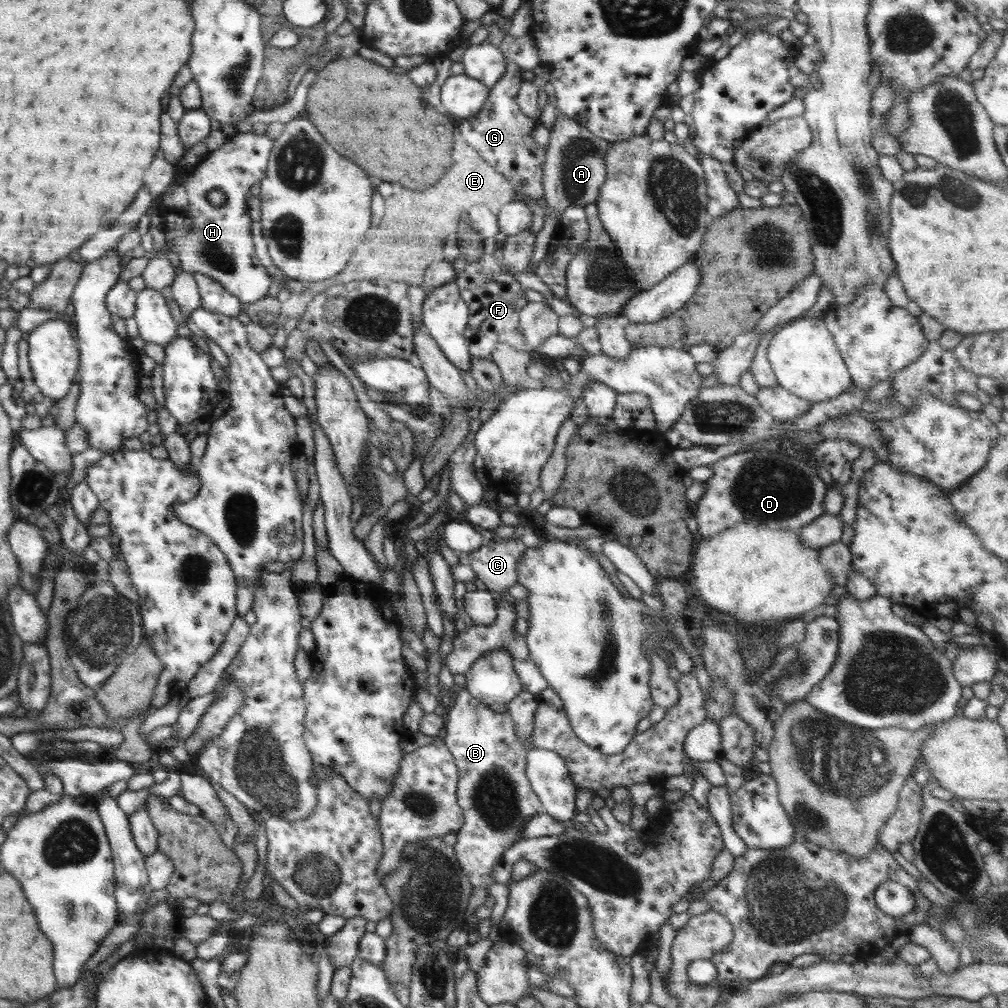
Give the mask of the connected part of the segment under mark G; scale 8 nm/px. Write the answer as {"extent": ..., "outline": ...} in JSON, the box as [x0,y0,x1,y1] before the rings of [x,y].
{"extent":[457,60,546,201],"outline":[[[507,60],[504,76],[490,89],[490,94],[484,106],[473,117],[462,119],[457,127],[460,134],[464,134],[466,142],[480,153],[492,168],[510,179],[514,194],[522,194],[538,201],[544,198],[542,165],[546,159],[546,150],[531,136],[532,131],[540,122],[528,118],[519,108],[517,94],[524,82],[522,68]]]}

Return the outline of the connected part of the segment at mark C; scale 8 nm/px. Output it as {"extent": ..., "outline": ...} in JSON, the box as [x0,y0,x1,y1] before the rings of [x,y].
{"extent":[460,540,526,593],"outline":[[[498,540],[460,555],[460,563],[470,564],[488,590],[500,593],[518,582],[518,562],[524,554],[526,546],[521,540]]]}

